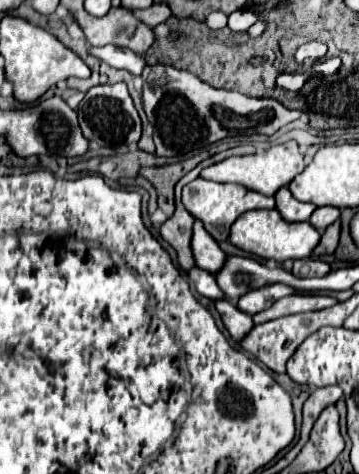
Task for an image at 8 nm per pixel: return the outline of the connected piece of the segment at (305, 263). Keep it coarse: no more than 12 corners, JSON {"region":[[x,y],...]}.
{"region":[[301,258],[293,264],[297,278],[325,276],[329,264],[323,260]]}

